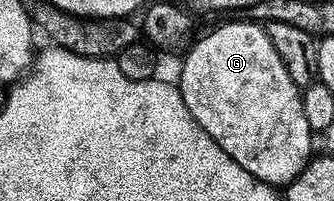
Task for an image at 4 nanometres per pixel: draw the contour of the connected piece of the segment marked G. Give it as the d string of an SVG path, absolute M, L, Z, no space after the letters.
M239 22L214 28L186 51L178 86L194 121L246 173L263 183L287 185L314 155L314 132L302 113L302 91L290 81L267 30L259 22Z

